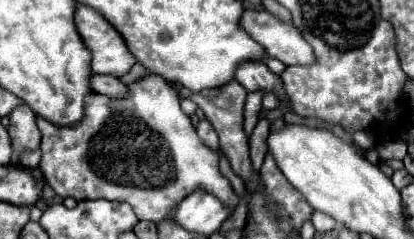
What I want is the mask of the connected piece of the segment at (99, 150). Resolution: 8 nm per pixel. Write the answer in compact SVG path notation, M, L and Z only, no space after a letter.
M146 74L144 78L128 84L128 96L124 98L88 94L84 102L84 118L78 124L56 126L42 116L36 116L36 124L42 132L40 172L46 184L52 186L60 198L72 196L76 200L104 198L128 202L140 220L152 222L164 220L168 210L198 186L204 186L204 190L218 196L230 208L236 208L238 204L238 196L234 194L228 178L218 170L218 154L206 144L200 144L190 118L180 108L180 96L160 74Z

